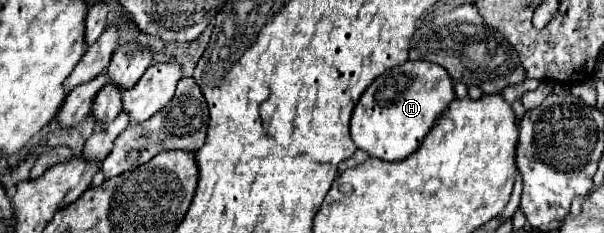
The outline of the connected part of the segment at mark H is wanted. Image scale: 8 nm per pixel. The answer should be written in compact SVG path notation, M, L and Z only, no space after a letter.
M406 61L396 65L386 71L386 75L374 79L356 103L350 121L352 141L370 157L378 157L382 161L404 161L420 147L424 137L432 131L434 121L454 99L454 81L450 81L444 67L430 65L426 61Z

